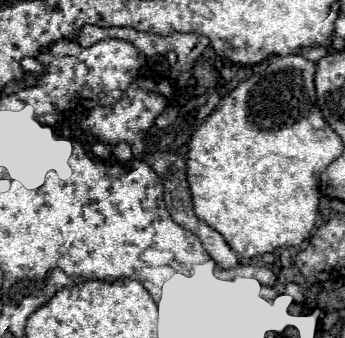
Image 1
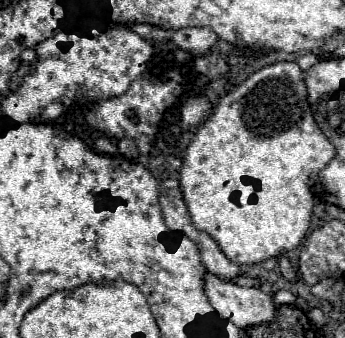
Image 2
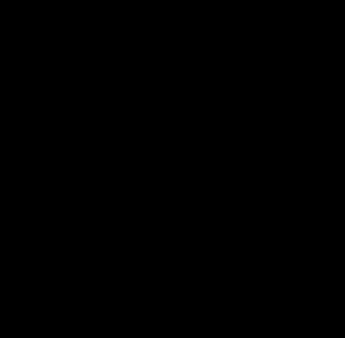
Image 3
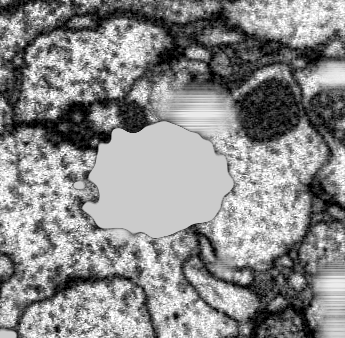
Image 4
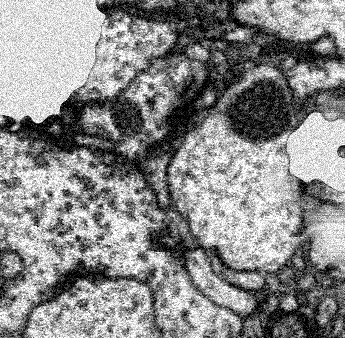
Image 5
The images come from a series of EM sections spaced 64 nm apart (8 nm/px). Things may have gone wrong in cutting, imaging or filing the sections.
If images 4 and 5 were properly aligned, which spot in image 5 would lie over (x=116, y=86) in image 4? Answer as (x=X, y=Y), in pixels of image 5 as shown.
(x=109, y=86)

